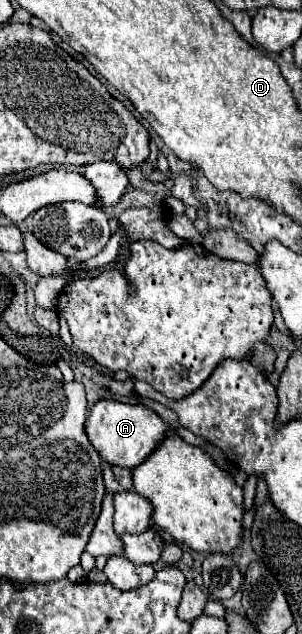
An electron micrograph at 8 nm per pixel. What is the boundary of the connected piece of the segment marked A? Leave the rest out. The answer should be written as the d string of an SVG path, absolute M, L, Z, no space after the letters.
M100 400L90 408L90 416L86 420L86 434L100 458L112 466L136 468L142 464L166 438L166 434L176 432L174 426L164 422L154 410L142 404L122 404L116 400Z

